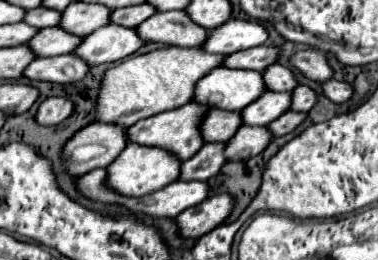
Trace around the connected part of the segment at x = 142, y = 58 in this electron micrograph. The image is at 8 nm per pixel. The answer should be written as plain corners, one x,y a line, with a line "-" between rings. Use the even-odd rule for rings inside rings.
165,46
147,54
131,56
121,64
105,70
101,88
95,102
93,122
131,126
143,118
175,110
187,104
193,96
193,88
199,78
203,78
211,68
221,66
225,56
207,54
199,48
177,48

